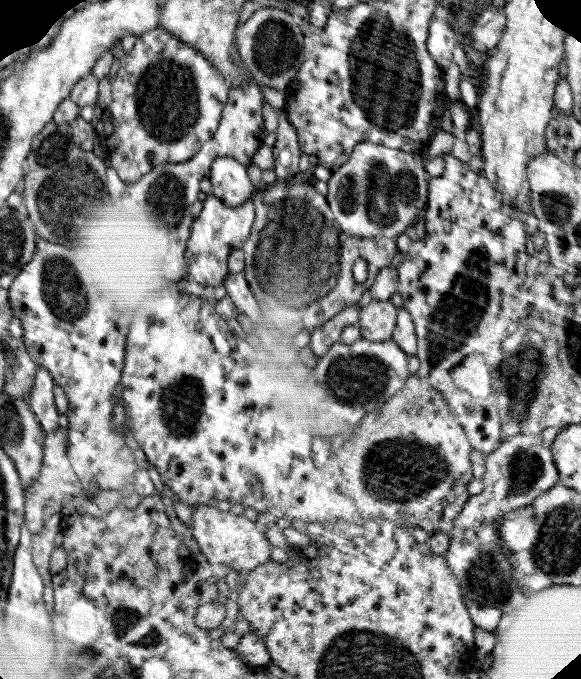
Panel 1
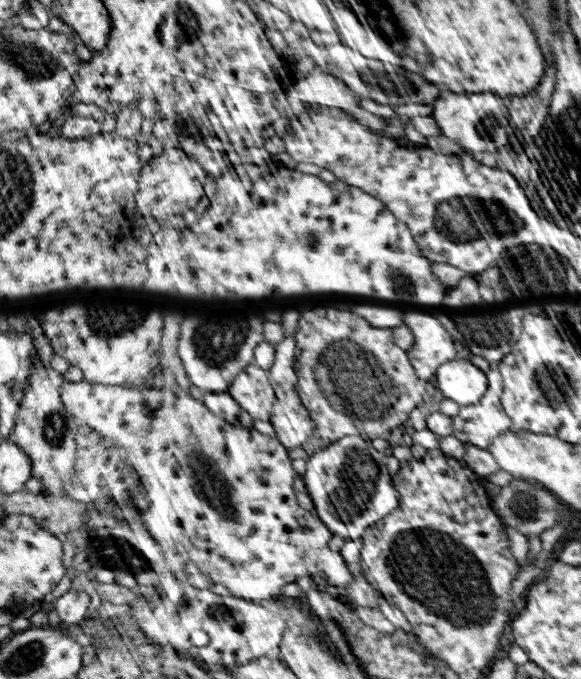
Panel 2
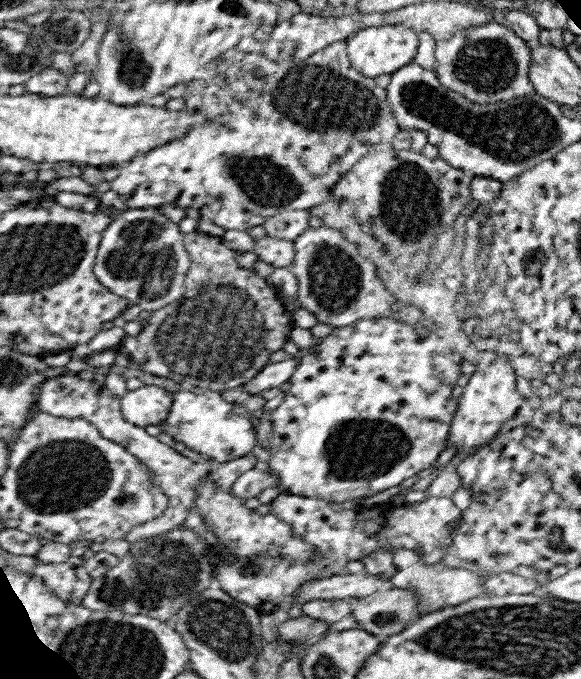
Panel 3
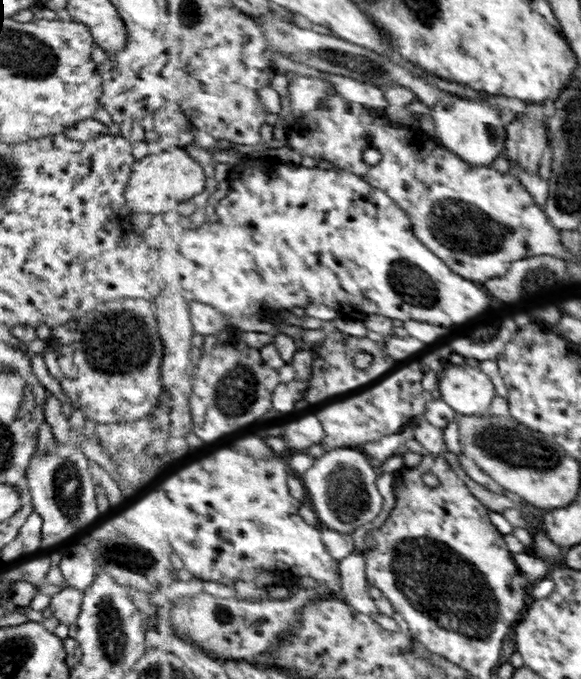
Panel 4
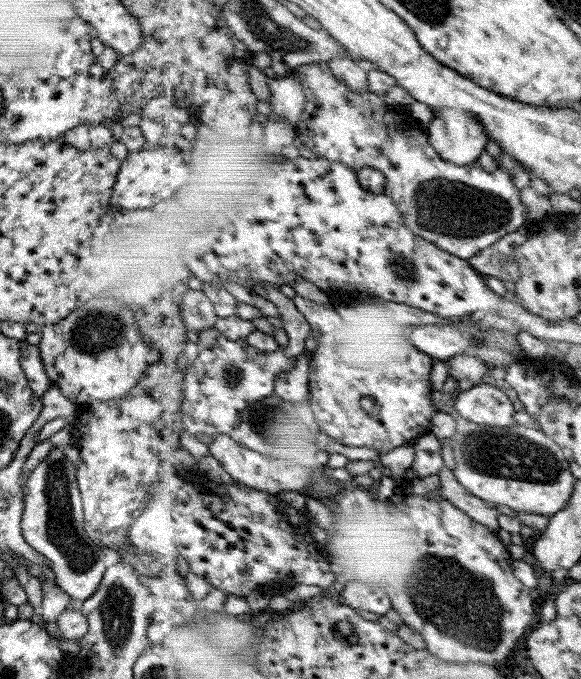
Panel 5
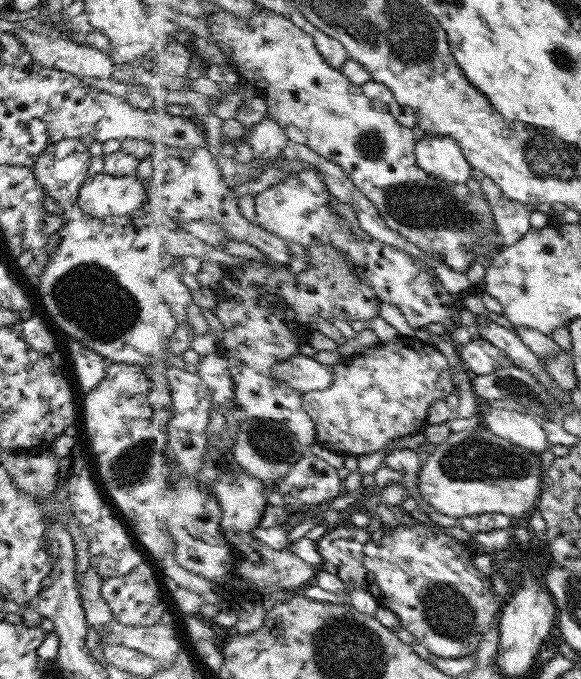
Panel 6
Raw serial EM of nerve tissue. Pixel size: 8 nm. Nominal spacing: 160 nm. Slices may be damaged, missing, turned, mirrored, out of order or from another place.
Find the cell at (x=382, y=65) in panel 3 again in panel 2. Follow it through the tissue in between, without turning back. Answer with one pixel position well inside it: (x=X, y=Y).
(x=5, y=468)

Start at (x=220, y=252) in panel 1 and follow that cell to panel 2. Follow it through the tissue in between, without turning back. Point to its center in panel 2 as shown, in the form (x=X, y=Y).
(x=436, y=345)

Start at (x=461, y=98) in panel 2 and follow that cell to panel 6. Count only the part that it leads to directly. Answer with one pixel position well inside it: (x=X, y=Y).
(x=443, y=156)

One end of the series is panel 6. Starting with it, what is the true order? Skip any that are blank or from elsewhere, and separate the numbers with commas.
6, 5, 4, 2, 1, 3

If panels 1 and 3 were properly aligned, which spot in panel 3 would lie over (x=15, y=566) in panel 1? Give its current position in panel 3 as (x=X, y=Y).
(x=533, y=601)

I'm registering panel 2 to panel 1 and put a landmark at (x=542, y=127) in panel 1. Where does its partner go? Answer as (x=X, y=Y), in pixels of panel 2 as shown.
(x=288, y=660)

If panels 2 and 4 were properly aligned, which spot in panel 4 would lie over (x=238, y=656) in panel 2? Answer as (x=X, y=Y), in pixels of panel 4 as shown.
(x=234, y=655)

